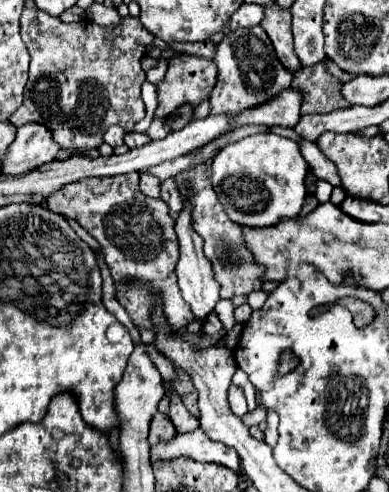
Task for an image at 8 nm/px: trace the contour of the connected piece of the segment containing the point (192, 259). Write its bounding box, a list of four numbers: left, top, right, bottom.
[176,205,220,325]

